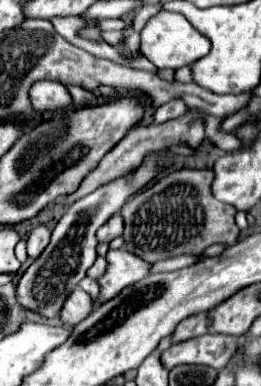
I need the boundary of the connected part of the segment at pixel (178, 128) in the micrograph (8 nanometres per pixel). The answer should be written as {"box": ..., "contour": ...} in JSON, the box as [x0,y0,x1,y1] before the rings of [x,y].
{"box":[64,110,204,206],"contour":[[[188,110],[184,116],[176,118],[176,120],[168,120],[164,124],[150,124],[150,126],[136,126],[132,128],[96,166],[96,170],[92,170],[88,174],[88,178],[84,178],[84,182],[80,184],[80,188],[76,190],[76,194],[70,194],[64,202],[64,206],[74,204],[78,198],[94,192],[98,186],[104,186],[108,180],[112,182],[114,178],[120,178],[122,174],[126,174],[128,170],[132,170],[134,166],[138,166],[150,152],[156,152],[160,148],[166,148],[168,144],[188,144],[188,146],[198,146],[204,140],[204,112],[198,110]]]}

